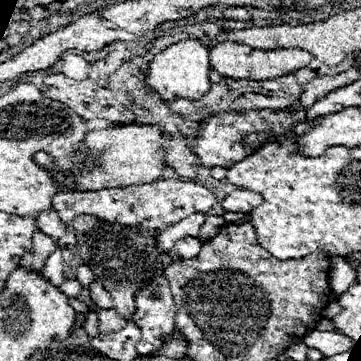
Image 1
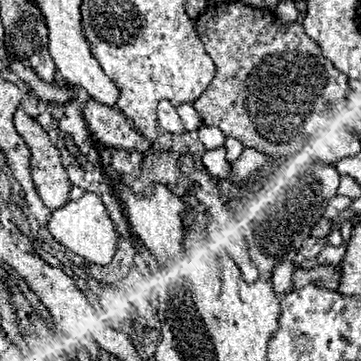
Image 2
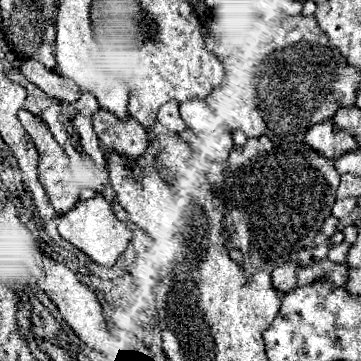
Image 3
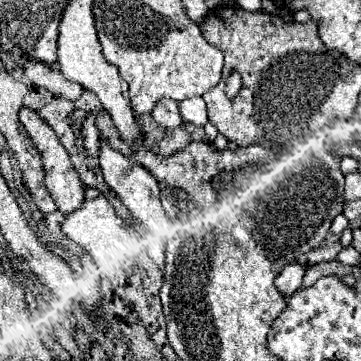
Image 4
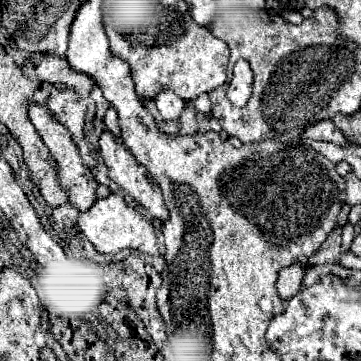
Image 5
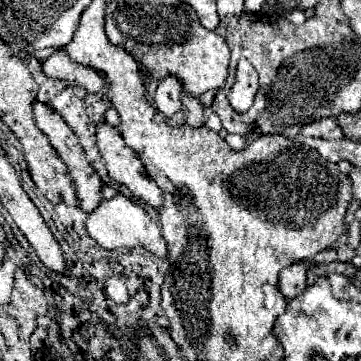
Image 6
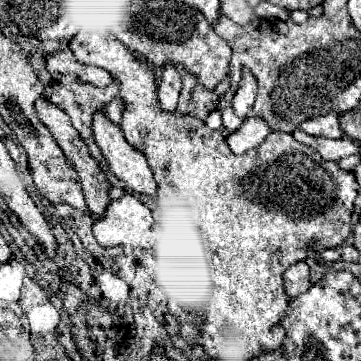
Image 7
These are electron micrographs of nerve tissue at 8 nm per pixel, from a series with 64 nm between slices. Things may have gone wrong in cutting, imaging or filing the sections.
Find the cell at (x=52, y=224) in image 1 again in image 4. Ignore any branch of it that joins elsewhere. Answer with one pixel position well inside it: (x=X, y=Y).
(x=291, y=278)

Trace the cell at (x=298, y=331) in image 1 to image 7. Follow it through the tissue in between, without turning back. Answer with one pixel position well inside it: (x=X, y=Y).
(x=302, y=71)

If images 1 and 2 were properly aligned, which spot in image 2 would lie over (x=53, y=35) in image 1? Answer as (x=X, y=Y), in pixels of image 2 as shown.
(x=99, y=350)

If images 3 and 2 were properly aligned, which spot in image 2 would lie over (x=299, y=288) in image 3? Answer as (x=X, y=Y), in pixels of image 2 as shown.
(x=302, y=288)

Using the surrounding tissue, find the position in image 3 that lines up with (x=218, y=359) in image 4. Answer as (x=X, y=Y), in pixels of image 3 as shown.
(x=215, y=358)

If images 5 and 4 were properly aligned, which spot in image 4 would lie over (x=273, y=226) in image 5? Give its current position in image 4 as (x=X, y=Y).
(x=278, y=223)

